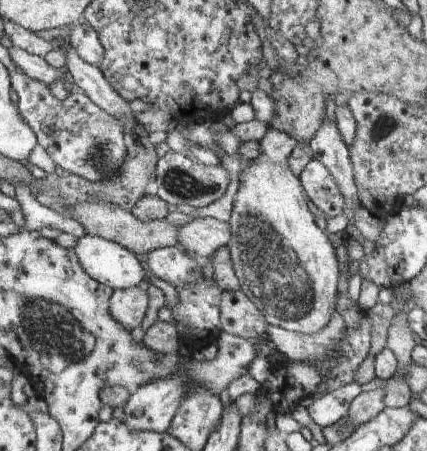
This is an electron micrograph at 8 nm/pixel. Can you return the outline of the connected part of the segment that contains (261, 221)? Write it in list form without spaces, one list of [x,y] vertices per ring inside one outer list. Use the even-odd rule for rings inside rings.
[[[258,89],[252,94],[252,101],[250,104],[254,109],[256,119],[265,123],[267,130],[264,137],[258,142],[258,145],[260,146],[260,155],[252,161],[242,163],[242,171],[240,172],[240,187],[238,188],[238,192],[234,198],[232,217],[229,221],[233,234],[230,242],[228,243],[228,248],[232,254],[234,268],[236,274],[240,278],[242,292],[247,294],[247,296],[249,296],[249,298],[251,298],[251,300],[257,304],[257,307],[263,312],[263,314],[265,314],[268,323],[273,323],[277,326],[281,326],[281,328],[285,328],[297,333],[319,333],[328,325],[330,325],[331,320],[333,320],[333,314],[336,312],[335,302],[337,302],[337,298],[339,297],[340,293],[339,282],[341,273],[339,273],[339,262],[337,262],[335,248],[333,247],[333,244],[329,242],[329,238],[326,236],[327,232],[325,230],[321,230],[321,228],[317,226],[317,222],[315,222],[315,216],[313,215],[313,212],[311,212],[311,208],[309,208],[310,199],[305,193],[305,188],[303,188],[300,178],[295,176],[296,174],[293,174],[293,170],[291,170],[291,166],[289,166],[289,158],[291,158],[291,154],[293,154],[295,146],[304,141],[297,141],[293,136],[290,136],[287,132],[277,129],[273,125],[274,119],[277,117],[277,104],[275,103],[275,100],[272,98],[271,94],[267,94],[267,92],[263,92],[263,90]]]

